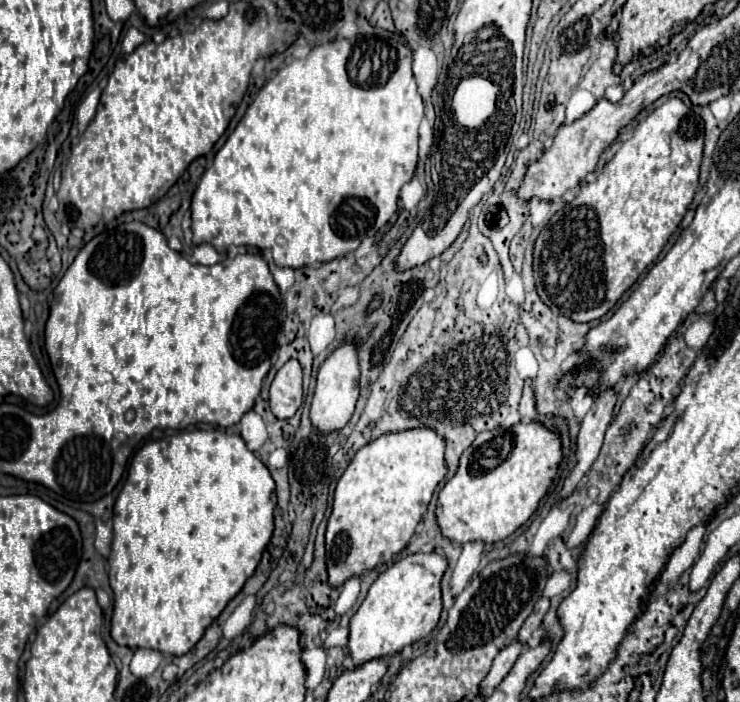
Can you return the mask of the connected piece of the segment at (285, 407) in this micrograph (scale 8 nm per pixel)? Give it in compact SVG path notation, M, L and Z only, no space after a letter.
M288 360L276 374L270 386L270 408L276 418L292 418L302 404L302 368L298 360Z

